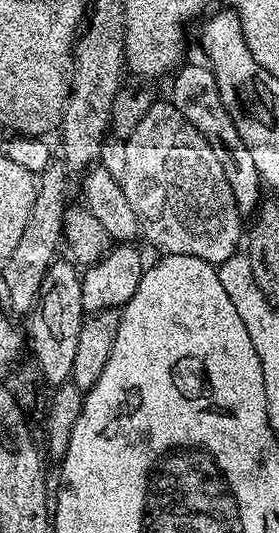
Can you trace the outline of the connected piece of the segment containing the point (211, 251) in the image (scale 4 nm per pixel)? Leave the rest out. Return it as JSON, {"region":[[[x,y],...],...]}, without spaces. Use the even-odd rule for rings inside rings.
{"region":[[[155,100],[153,107],[144,115],[144,119],[140,119],[140,123],[136,123],[136,131],[132,131],[132,135],[125,138],[125,143],[124,175],[120,179],[122,190],[124,196],[128,198],[129,205],[132,206],[132,211],[136,211],[141,236],[147,237],[159,249],[157,251],[159,254],[192,255],[196,259],[204,259],[210,265],[217,267],[222,265],[233,253],[239,252],[244,241],[244,225],[242,229],[244,214],[238,209],[234,192],[228,183],[228,175],[224,175],[224,167],[220,167],[220,159],[216,159],[216,151],[212,151],[208,139],[204,139],[204,135],[200,135],[200,131],[196,131],[196,127],[192,127],[192,123],[188,123],[188,119],[184,119],[184,115],[180,115],[180,111],[176,111],[176,107],[169,100]]]}

